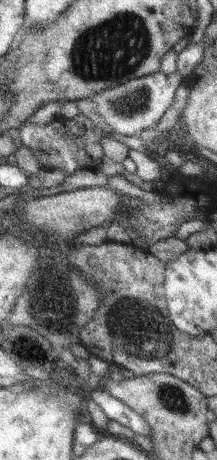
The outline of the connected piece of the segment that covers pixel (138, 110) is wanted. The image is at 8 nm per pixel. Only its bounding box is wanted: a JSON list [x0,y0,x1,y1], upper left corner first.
[81,71,183,136]

